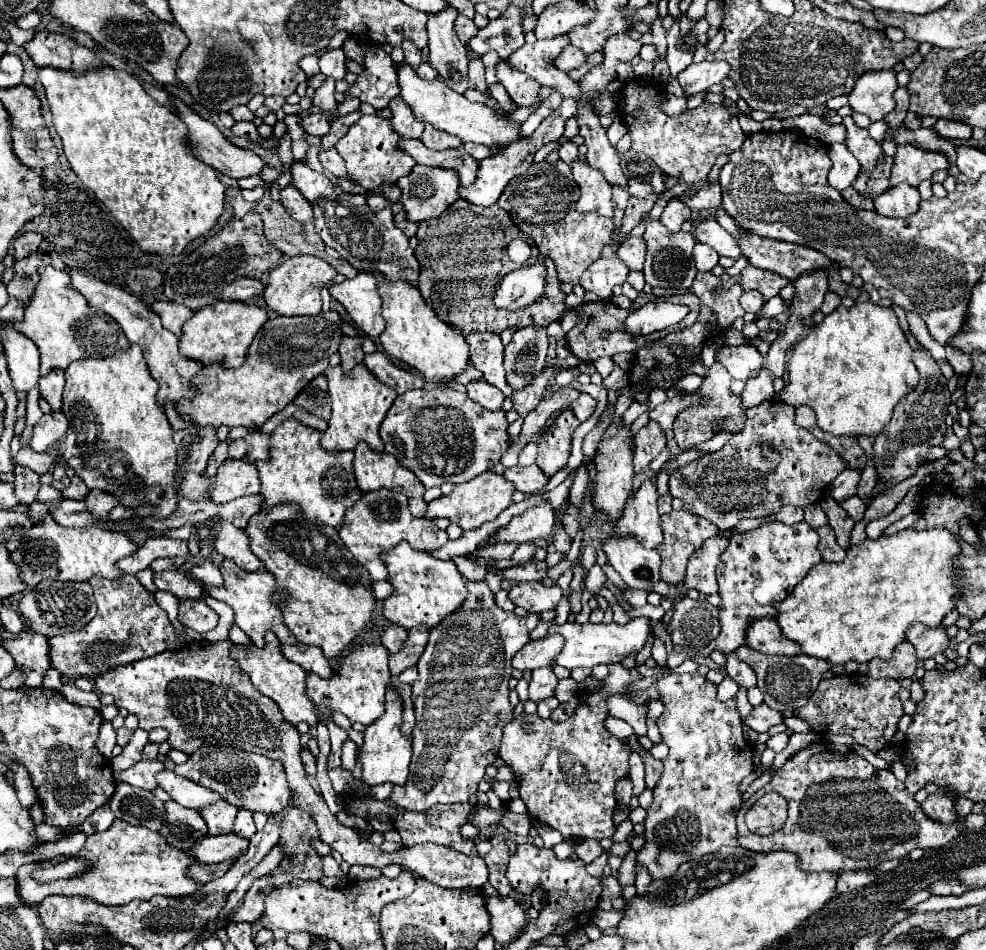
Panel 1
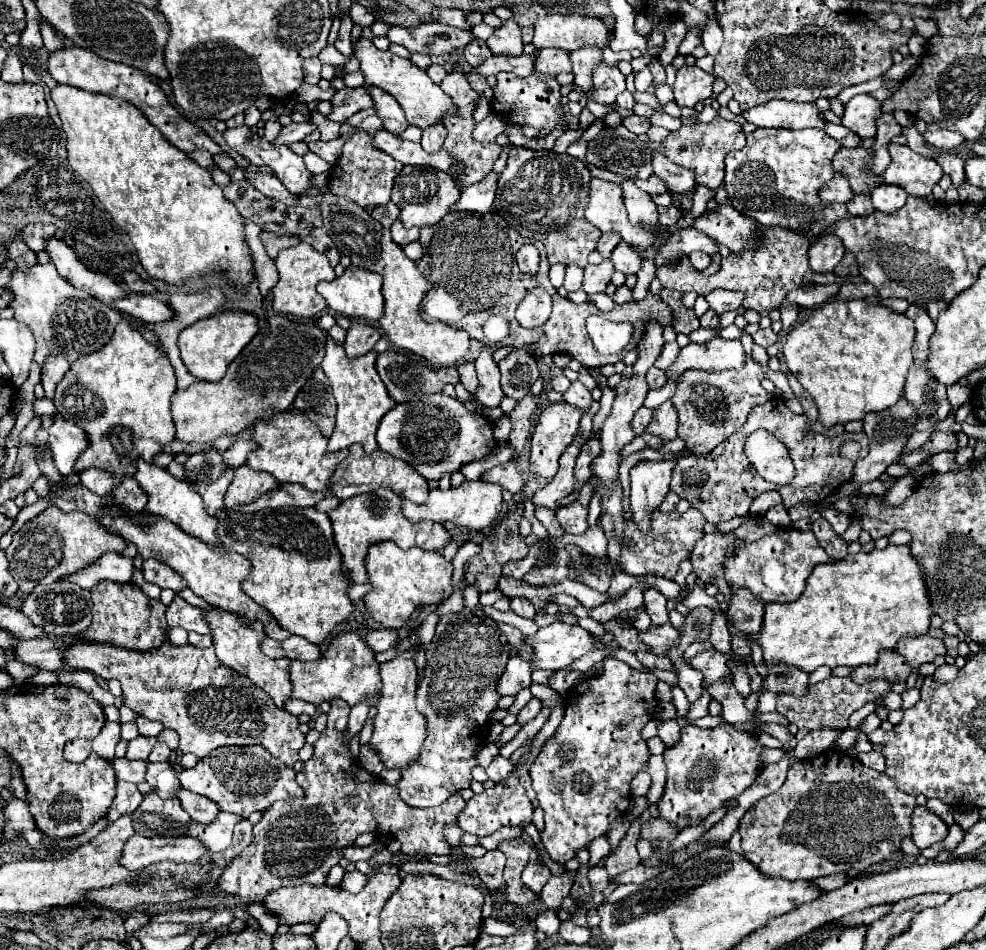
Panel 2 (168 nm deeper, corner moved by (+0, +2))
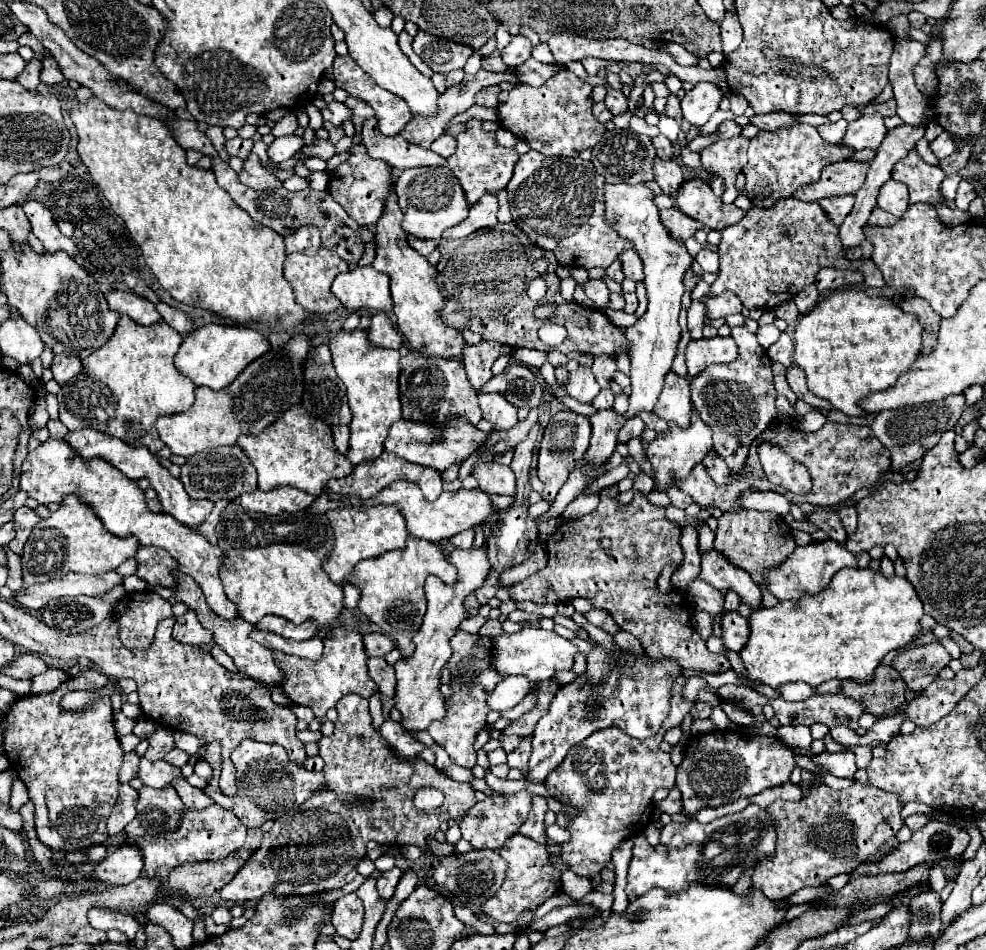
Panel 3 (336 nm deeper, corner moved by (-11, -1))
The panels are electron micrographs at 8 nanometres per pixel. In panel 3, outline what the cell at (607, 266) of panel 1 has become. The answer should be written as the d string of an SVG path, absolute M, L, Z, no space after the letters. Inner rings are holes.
M589 280L585 286L585 294L593 300L595 308L607 308L609 302L609 290L603 280Z

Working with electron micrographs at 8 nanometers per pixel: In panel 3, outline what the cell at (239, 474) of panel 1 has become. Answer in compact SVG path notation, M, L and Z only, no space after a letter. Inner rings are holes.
M279 486L273 490L259 490L255 488L253 492L247 492L239 498L243 510L253 510L253 512L263 512L263 514L281 514L281 512L295 512L295 510L305 510L311 506L315 496L295 488L295 486Z

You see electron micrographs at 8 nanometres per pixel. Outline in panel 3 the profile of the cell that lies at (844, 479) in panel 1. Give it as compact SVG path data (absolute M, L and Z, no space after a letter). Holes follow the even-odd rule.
M961 394L943 398L939 402L929 402L929 404L919 404L919 406L905 406L899 410L883 410L881 414L875 414L871 422L871 430L879 442L895 442L891 452L891 470L903 470L909 464L917 462L923 458L927 450L931 450L943 432L955 428L961 412L965 408L965 398Z

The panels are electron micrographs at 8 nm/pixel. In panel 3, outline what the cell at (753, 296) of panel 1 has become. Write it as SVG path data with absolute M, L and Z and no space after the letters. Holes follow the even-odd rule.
M723 292L721 296L705 298L705 306L707 306L707 316L711 320L713 318L727 318L727 316L739 314L743 310L741 298L733 292Z

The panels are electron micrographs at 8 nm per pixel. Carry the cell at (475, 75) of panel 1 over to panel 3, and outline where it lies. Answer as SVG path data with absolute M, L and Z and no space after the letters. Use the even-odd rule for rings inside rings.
M487 86L487 88L481 88L479 94L477 94L477 104L495 108L495 106L497 106L497 94L499 94L499 92L501 92L499 86Z

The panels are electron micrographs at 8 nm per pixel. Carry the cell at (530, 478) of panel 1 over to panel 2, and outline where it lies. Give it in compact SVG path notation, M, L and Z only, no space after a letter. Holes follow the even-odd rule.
M508 461L504 465L498 465L494 469L488 469L480 475L482 481L486 483L496 483L502 489L508 489L510 493L518 493L524 487L524 477L520 475L520 471L516 469L514 461Z

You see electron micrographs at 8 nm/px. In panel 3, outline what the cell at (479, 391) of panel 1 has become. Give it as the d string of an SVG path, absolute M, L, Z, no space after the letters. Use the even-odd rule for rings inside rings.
M487 340L475 346L467 346L467 350L463 350L463 366L473 388L481 390L491 380L491 366L503 354L511 354L511 348L503 346L501 342Z

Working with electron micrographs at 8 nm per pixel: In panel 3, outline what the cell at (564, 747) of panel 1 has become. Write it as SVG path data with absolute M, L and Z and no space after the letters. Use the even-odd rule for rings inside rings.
M683 676L675 678L673 682L671 710L655 736L637 740L617 726L601 728L593 732L591 738L575 744L559 768L547 776L545 786L551 796L561 804L579 810L577 818L569 818L567 830L571 838L559 844L561 860L575 874L587 878L599 874L601 868L611 860L611 852L617 848L617 844L643 832L649 824L653 814L653 792L657 788L673 788L677 768L671 762L671 756L659 748L659 744L665 732L675 724L681 724L683 716L695 704L681 698L681 686Z

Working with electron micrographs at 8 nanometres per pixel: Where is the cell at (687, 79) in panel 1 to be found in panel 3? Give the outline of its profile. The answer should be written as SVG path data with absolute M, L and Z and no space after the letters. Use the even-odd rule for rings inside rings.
M697 82L693 90L689 90L683 100L683 118L689 120L693 126L703 126L711 114L719 108L719 102L723 98L723 92L713 82Z

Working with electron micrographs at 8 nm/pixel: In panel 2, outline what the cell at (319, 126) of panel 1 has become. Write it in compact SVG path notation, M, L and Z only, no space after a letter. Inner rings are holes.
M302 121L302 123L290 123L286 127L282 127L280 135L276 137L276 141L272 141L274 145L292 145L296 141L302 141L306 135L310 135L316 129L316 125L312 121Z

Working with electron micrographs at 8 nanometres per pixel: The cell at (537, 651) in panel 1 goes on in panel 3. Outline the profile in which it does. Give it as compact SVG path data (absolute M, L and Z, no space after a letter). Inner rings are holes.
M505 676L489 696L491 710L509 710L521 702L521 698L531 690L531 680L527 676Z

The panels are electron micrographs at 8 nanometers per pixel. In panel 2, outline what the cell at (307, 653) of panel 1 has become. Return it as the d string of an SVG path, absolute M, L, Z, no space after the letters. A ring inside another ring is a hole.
M264 637L262 643L260 643L260 649L264 655L272 657L272 659L280 659L280 657L286 657L286 659L298 659L298 661L316 661L320 659L320 647L310 643L308 639L304 637L288 637L284 641L274 641L270 637Z

